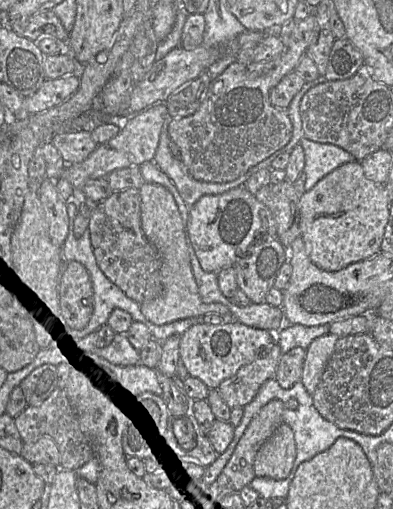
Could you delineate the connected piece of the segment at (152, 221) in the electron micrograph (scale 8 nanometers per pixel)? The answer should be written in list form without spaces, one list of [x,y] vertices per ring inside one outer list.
[[[146,182],[139,189],[139,193],[142,231],[161,257],[162,294],[154,300],[140,304],[144,317],[157,325],[187,318],[202,318],[207,313],[218,314],[224,321],[236,321],[223,304],[202,303],[191,268],[181,215],[173,195],[162,185]]]

